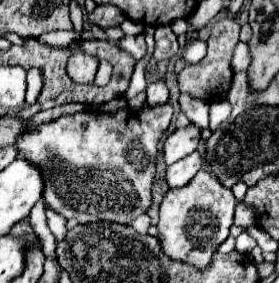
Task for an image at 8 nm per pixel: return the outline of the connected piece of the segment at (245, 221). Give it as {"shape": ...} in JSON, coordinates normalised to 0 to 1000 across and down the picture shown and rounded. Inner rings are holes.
{"shape":[[[857,714],[842,735],[839,792],[871,813],[885,813],[900,799],[918,799],[921,777],[910,735],[896,735],[871,714]]]}

